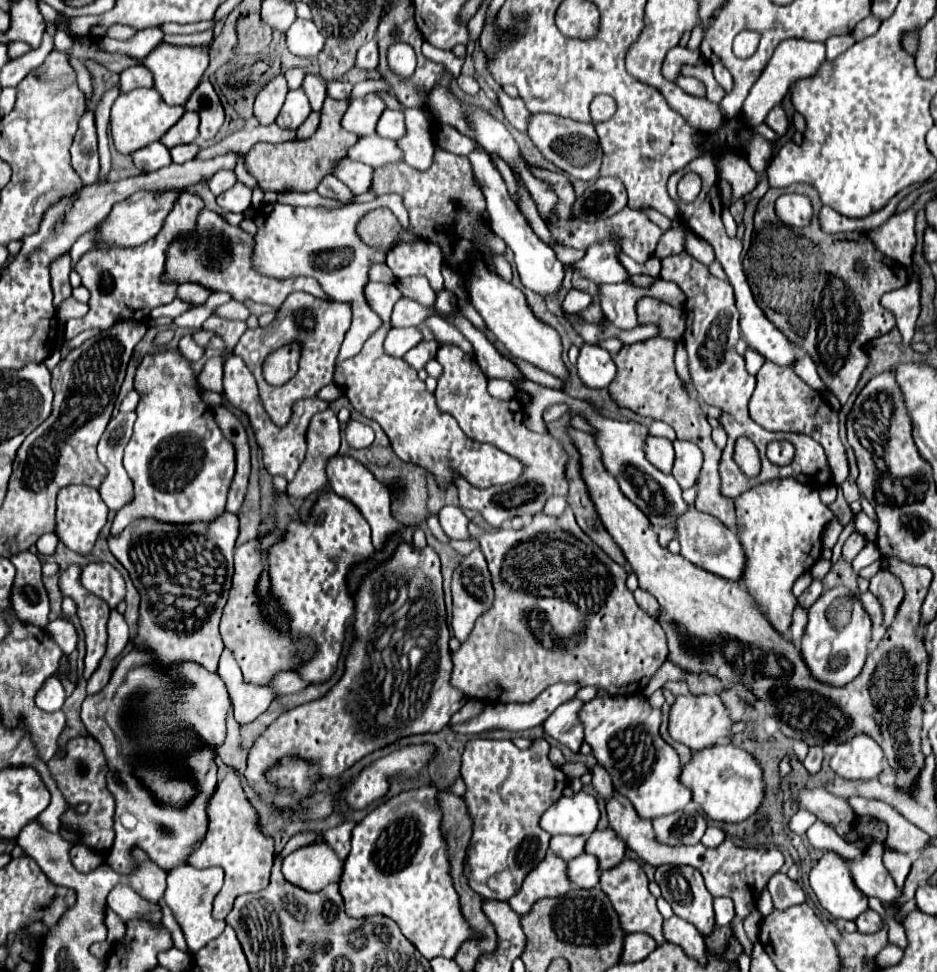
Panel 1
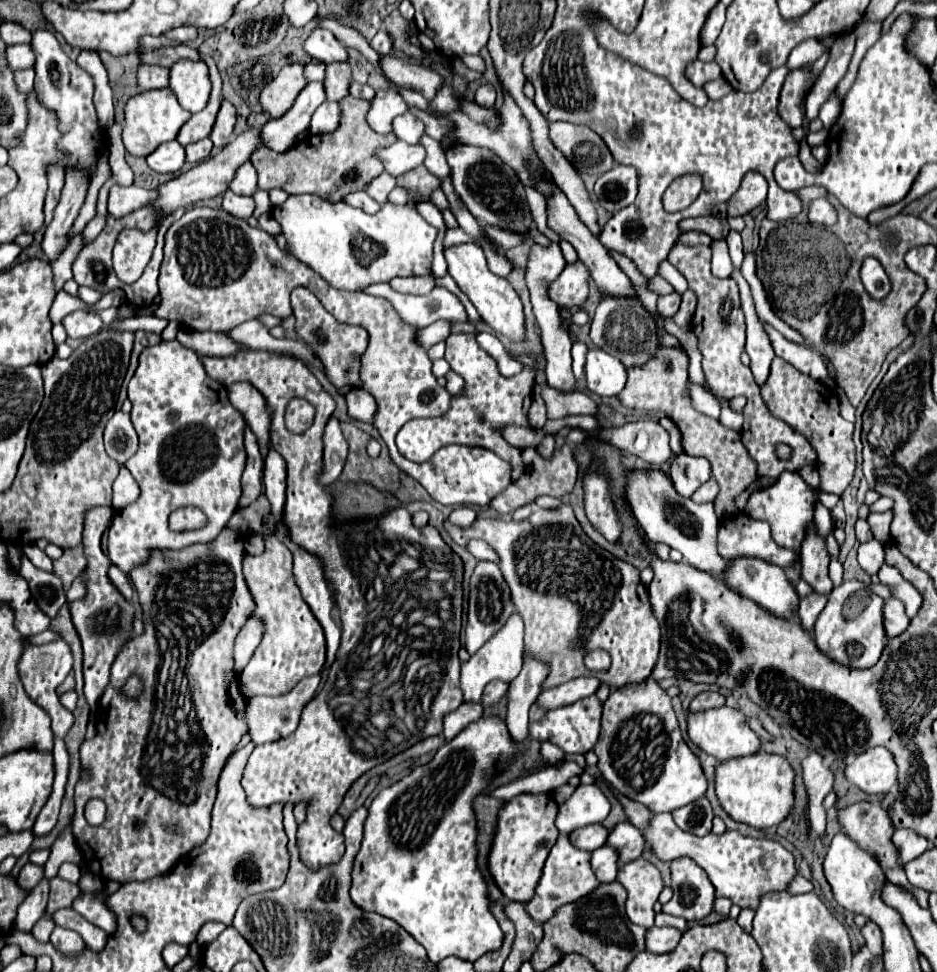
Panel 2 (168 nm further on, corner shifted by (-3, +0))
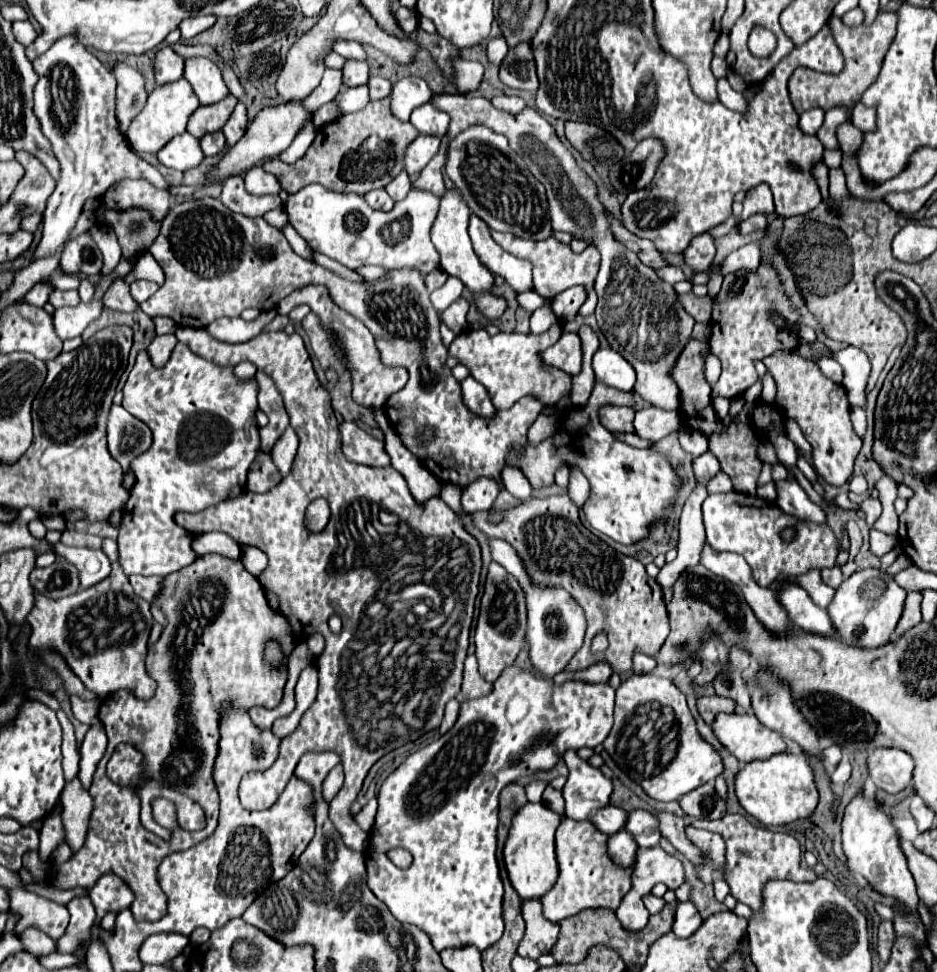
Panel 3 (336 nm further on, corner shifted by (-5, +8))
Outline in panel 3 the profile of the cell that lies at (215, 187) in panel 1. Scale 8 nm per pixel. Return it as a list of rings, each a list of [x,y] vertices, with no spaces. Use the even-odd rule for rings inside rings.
[[[254,166],[246,172],[246,190],[250,194],[256,196],[264,196],[264,194],[278,194],[282,190],[278,178],[270,172],[264,172],[260,166]]]

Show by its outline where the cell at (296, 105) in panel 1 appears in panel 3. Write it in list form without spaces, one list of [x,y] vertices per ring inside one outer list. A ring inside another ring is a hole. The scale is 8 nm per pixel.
[[[326,68],[320,86],[308,98],[304,98],[302,102],[304,102],[304,106],[308,106],[310,112],[316,112],[322,104],[336,98],[336,94],[340,92],[340,86],[342,86],[342,70]]]

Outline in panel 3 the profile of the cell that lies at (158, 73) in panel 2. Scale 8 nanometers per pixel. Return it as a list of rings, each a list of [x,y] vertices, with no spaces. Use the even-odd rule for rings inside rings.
[[[170,46],[158,50],[156,54],[156,82],[170,84],[184,76],[184,58],[176,54]]]

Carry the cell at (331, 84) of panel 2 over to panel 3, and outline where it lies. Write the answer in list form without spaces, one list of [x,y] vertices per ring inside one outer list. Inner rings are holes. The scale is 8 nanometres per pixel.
[[[348,60],[346,66],[342,68],[342,72],[344,72],[344,86],[362,86],[370,78],[370,70],[368,70],[366,62]]]

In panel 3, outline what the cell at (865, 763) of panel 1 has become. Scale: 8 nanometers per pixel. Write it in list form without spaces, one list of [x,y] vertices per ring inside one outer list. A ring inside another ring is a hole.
[[[876,748],[874,754],[868,756],[868,768],[874,784],[890,794],[898,794],[912,784],[914,760],[904,750]]]

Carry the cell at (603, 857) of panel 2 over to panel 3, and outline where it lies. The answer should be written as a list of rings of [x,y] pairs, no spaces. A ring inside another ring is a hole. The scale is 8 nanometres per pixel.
[[[620,830],[608,838],[608,854],[612,854],[612,860],[620,866],[632,866],[636,860],[638,844],[632,834],[626,830]]]

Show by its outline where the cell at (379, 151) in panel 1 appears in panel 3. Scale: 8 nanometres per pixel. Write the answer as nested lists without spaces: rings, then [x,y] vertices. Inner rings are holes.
[[[418,136],[416,142],[412,142],[412,146],[408,148],[408,154],[406,154],[406,172],[412,176],[412,174],[418,174],[440,150],[440,138],[436,136]]]

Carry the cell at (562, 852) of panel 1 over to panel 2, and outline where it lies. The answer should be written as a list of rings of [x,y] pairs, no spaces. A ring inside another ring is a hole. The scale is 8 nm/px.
[[[598,824],[598,826],[584,826],[582,830],[570,832],[570,842],[572,842],[578,850],[594,852],[596,848],[604,846],[606,834],[608,834],[608,830],[606,830],[602,824]]]

